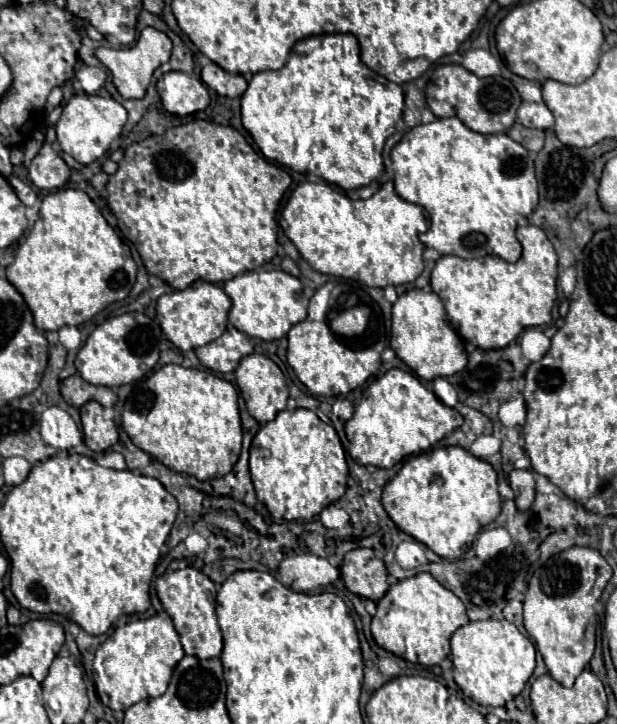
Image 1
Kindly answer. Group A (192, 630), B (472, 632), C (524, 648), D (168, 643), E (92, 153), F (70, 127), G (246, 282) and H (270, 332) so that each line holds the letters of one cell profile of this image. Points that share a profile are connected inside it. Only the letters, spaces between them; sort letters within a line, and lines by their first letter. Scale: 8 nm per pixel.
A
B C
D
E F
G H

